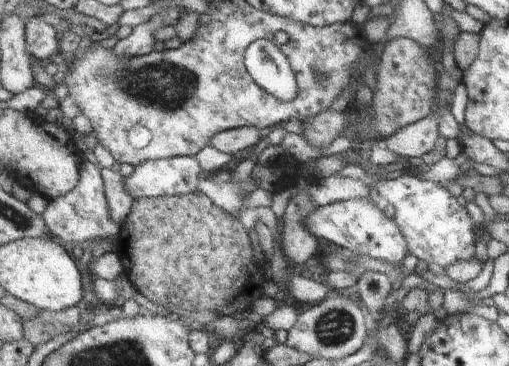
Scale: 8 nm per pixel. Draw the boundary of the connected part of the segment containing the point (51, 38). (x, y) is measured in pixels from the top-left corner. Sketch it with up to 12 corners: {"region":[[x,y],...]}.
{"region":[[45,20],[26,24],[29,52],[46,60],[60,54],[60,34]]}

